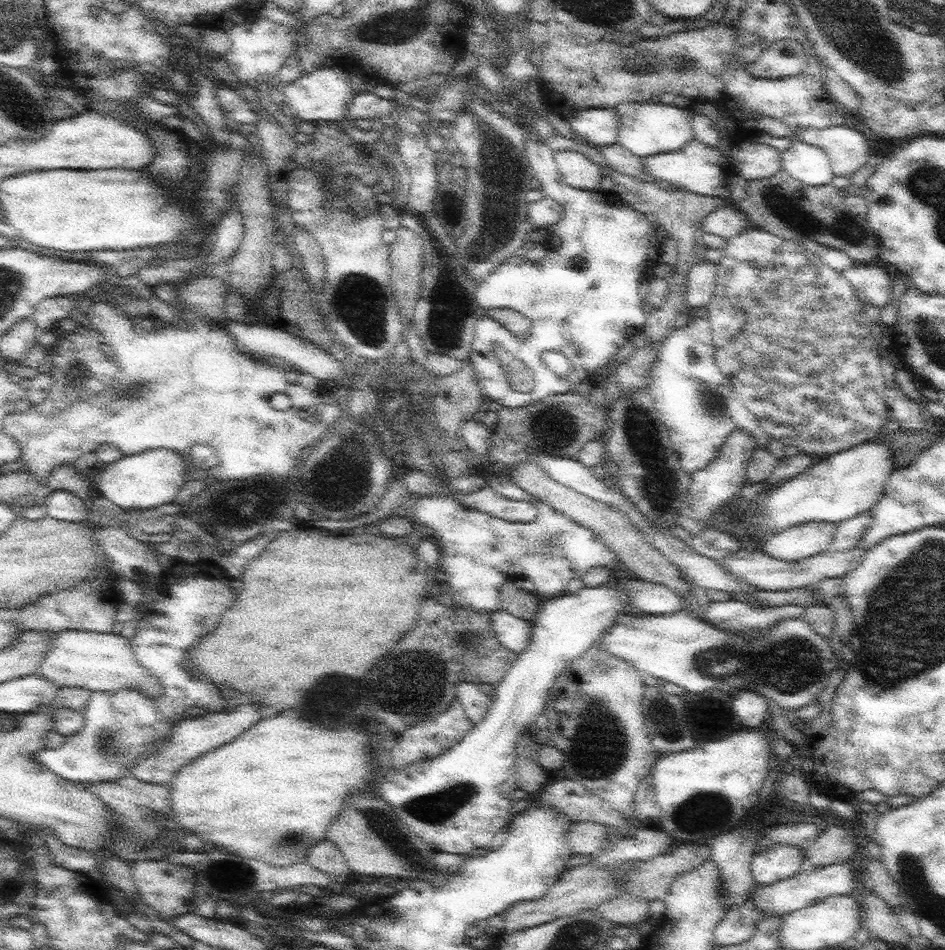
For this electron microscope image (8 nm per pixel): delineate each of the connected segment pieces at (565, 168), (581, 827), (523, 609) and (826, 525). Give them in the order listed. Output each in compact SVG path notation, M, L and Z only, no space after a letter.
M578 150L556 151L555 160L561 177L568 186L584 191L601 190L602 171L586 154Z
M574 821L567 837L576 855L594 855L604 847L605 841L611 838L603 824L592 821Z
M510 579L501 586L499 599L499 610L505 610L518 618L531 621L542 608L544 601L543 598L536 596L535 592L518 588Z
M808 521L773 534L762 548L774 558L799 561L828 550L836 531L836 523Z

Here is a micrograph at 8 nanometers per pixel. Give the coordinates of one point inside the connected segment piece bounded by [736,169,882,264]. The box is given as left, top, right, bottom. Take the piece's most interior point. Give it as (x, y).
(782, 205)

